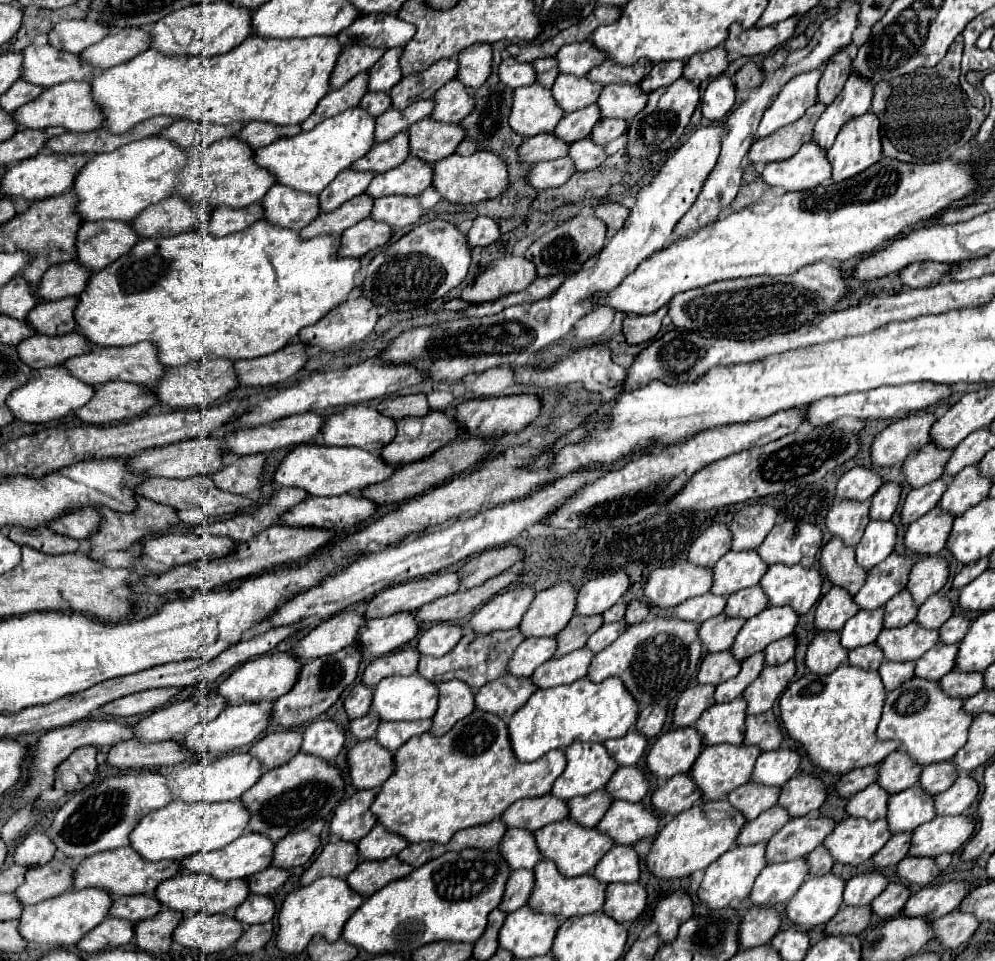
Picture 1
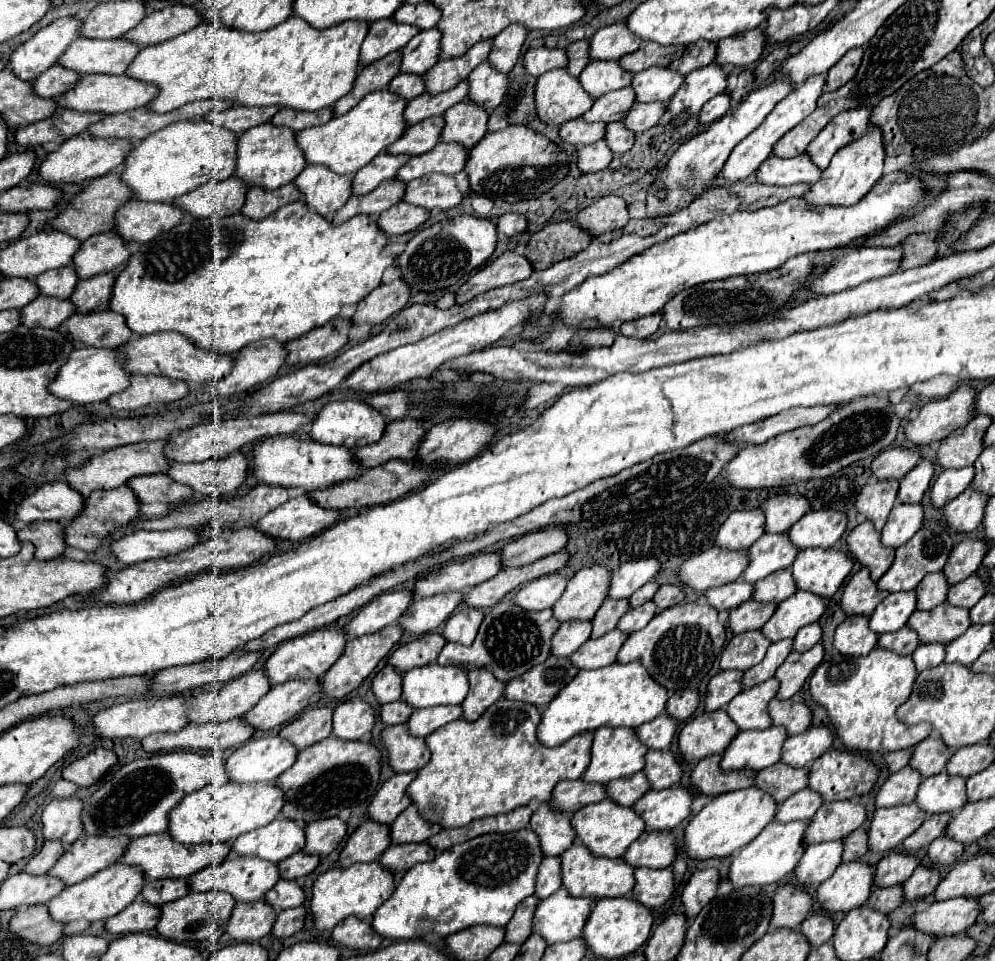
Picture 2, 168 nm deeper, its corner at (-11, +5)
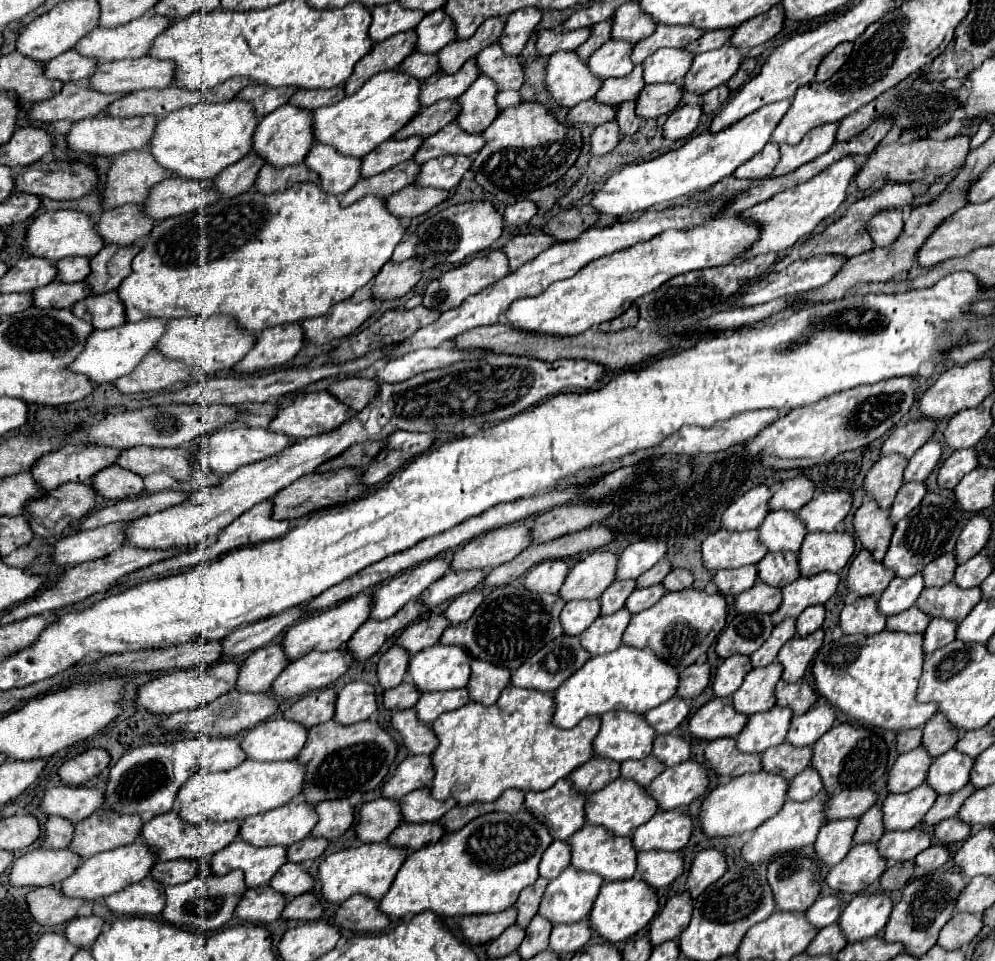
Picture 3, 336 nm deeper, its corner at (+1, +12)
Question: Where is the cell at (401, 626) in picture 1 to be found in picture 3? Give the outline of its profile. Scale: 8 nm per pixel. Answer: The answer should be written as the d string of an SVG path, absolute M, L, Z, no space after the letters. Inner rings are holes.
M456 570L442 576L438 582L434 582L430 588L422 592L422 600L428 608L442 604L444 600L452 600L462 592L474 590L486 576L486 570Z

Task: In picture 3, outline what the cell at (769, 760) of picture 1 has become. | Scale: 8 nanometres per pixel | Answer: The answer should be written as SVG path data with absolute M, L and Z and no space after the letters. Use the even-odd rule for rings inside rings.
M830 704L812 706L806 714L792 718L786 742L794 746L812 746L836 722L836 710Z

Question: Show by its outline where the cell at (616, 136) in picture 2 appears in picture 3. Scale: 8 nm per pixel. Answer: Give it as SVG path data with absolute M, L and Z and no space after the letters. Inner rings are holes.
M622 102L620 104L620 110L616 114L616 120L618 120L620 132L624 136L626 134L634 134L642 126L642 120L636 114L636 102Z

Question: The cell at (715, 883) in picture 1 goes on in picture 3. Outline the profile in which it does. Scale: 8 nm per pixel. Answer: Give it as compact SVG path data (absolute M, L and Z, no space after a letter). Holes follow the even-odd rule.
M822 790L818 796L804 800L804 802L788 800L776 816L772 816L770 820L766 820L762 826L758 826L754 830L752 838L746 842L746 846L742 850L744 860L748 860L748 862L768 862L774 854L796 850L796 848L802 848L806 844L814 844L816 834L820 832L820 826L826 824L826 802L828 802L830 796L832 794Z

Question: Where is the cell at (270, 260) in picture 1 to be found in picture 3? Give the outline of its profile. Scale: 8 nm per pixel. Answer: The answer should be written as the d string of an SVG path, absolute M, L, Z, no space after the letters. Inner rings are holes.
M298 182L296 186L292 186L280 194L260 194L256 188L250 188L248 192L244 192L240 196L220 198L218 202L214 202L212 206L208 206L200 212L188 212L188 214L166 218L166 220L158 222L154 226L154 230L144 238L142 250L136 254L136 258L132 262L132 274L126 280L122 280L118 294L126 306L128 322L140 322L140 320L152 318L152 316L156 316L156 318L182 318L182 316L208 318L214 314L228 314L228 316L236 318L240 328L260 334L260 330L266 330L270 326L316 318L320 314L326 314L334 304L350 298L358 288L368 284L380 272L380 268L392 258L392 252L394 252L396 244L402 240L402 236L406 234L406 228L408 226L402 222L402 218L388 212L386 198L382 198L382 196L364 196L362 200L354 202L352 206L342 208L340 200L334 194L328 194L314 182Z

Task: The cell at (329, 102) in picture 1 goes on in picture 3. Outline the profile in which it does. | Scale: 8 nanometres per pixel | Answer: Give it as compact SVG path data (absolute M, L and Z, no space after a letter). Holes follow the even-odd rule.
M408 30L402 34L394 34L388 40L374 46L374 50L356 64L352 76L346 82L346 96L358 92L366 80L374 74L398 68L400 62L410 56L416 48L416 32Z

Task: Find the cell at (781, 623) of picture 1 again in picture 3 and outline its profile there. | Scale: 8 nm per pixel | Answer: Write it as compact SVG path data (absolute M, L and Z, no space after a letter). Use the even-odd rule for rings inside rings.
M824 572L824 574L816 574L812 578L798 578L796 582L788 584L782 588L784 596L782 596L782 606L778 612L772 614L774 624L778 624L780 620L792 616L798 618L808 606L814 604L824 604L838 588L840 576L832 574L832 572Z

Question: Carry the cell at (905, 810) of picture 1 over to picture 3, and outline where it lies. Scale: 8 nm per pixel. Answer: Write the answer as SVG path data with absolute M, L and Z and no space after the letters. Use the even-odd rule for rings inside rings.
M952 748L946 754L934 758L926 784L930 784L938 794L958 792L960 788L964 788L968 784L974 762L976 760L972 760L966 754L960 754L958 750Z

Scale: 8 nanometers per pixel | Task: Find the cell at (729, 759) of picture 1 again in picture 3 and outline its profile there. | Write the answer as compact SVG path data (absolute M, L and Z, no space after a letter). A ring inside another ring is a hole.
M774 706L772 710L750 716L746 728L736 738L738 750L752 754L782 744L786 740L790 720L792 720L792 710L782 706Z

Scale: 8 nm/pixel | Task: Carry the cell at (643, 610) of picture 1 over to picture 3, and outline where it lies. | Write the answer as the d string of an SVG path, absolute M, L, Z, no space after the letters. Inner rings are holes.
M676 568L676 570L672 570L672 572L664 578L664 582L662 582L662 584L664 584L670 592L674 592L674 590L690 588L690 586L692 586L692 582L694 582L692 572L688 572L688 570L684 570L684 568Z

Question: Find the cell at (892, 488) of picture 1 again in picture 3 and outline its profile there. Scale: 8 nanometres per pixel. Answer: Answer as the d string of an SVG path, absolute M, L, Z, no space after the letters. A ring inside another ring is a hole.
M926 442L908 462L908 468L904 472L904 480L906 482L912 482L912 480L920 480L924 482L930 472L938 466L940 462L940 456L942 456L942 444L940 442Z

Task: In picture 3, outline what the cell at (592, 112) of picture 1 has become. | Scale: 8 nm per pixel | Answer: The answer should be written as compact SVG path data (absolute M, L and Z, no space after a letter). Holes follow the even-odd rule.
M636 66L628 76L604 80L600 92L596 94L596 100L602 104L610 104L610 106L616 106L626 100L636 100L646 86L642 74L644 74L644 68Z

